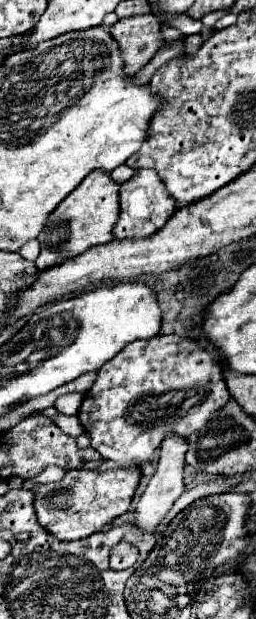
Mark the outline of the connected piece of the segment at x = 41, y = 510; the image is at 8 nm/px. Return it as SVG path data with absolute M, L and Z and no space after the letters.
M137 464L121 466L105 472L69 470L61 482L37 484L33 488L39 524L59 540L65 542L83 540L129 510L129 504L135 496L139 482L141 482L141 470Z

